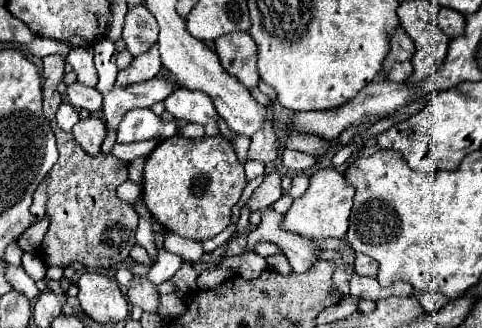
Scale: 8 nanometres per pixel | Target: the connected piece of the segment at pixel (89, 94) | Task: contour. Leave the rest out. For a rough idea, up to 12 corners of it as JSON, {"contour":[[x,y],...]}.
{"contour":[[82,83],[66,87],[72,107],[100,113],[102,93]]}

